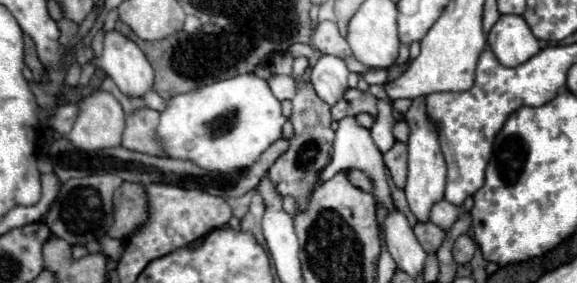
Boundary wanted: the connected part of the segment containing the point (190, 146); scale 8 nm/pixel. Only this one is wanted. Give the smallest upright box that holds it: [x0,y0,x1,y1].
[156,73,284,171]

